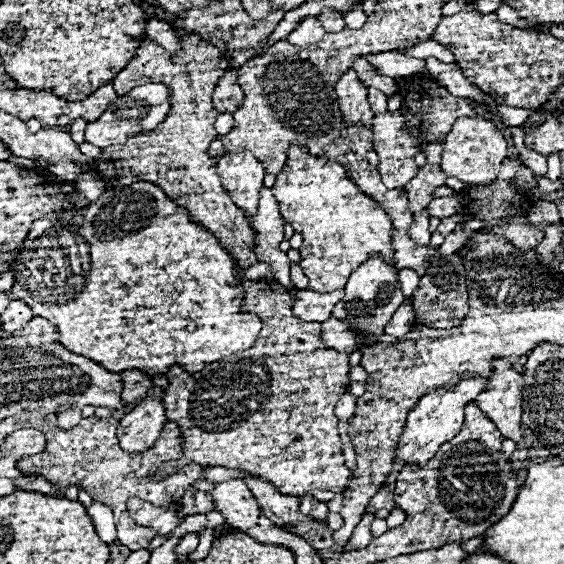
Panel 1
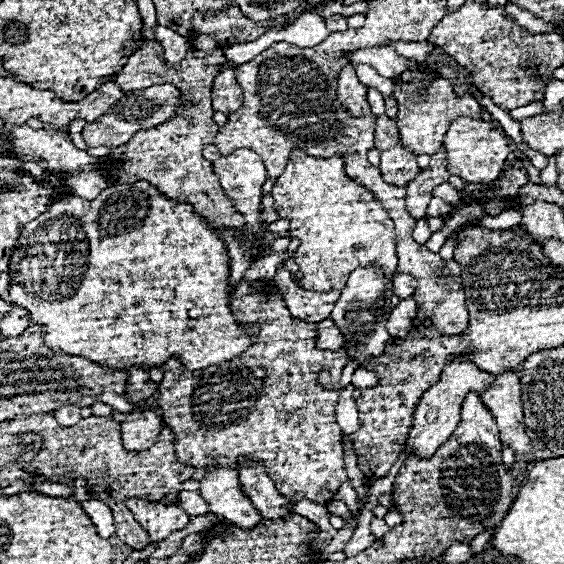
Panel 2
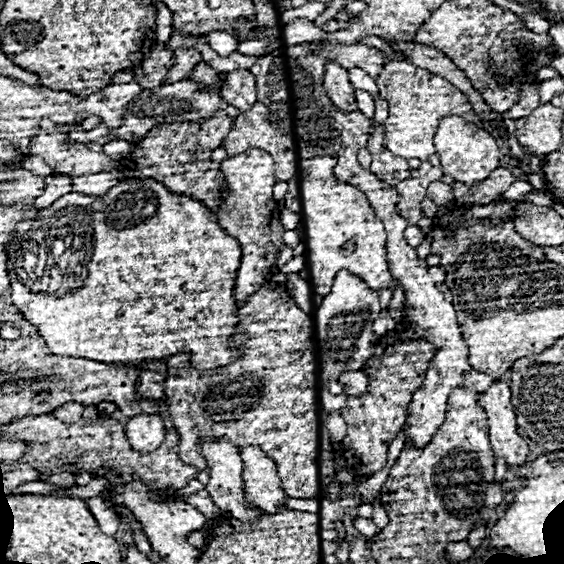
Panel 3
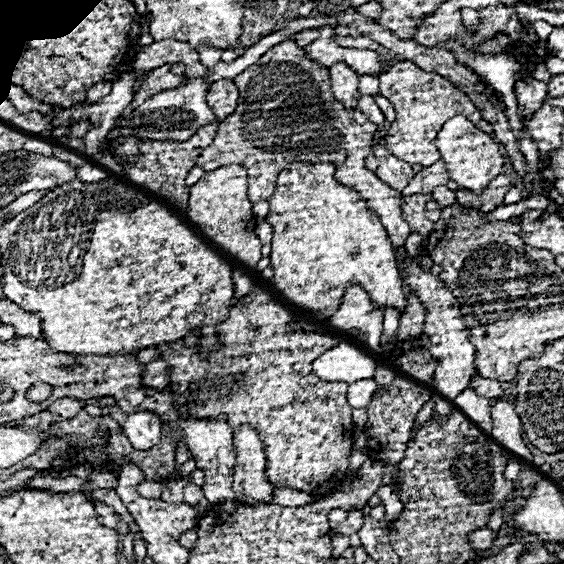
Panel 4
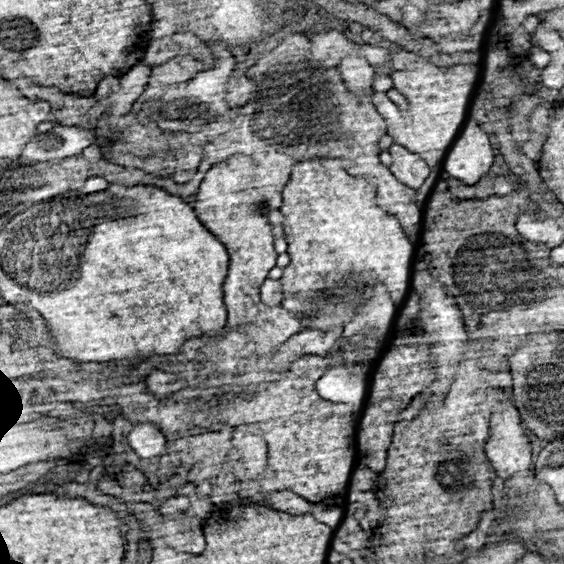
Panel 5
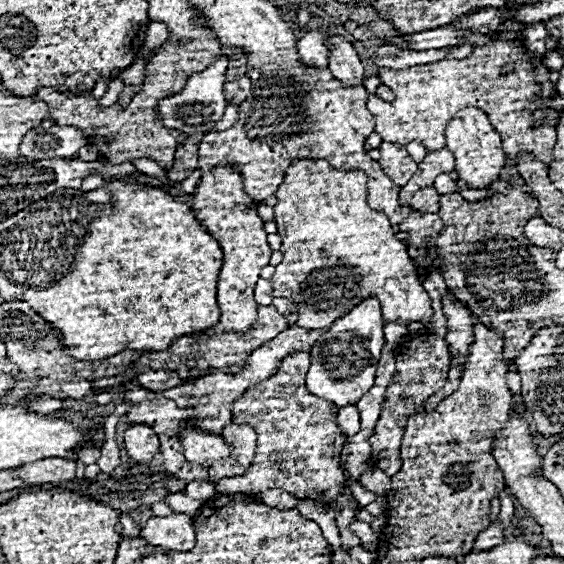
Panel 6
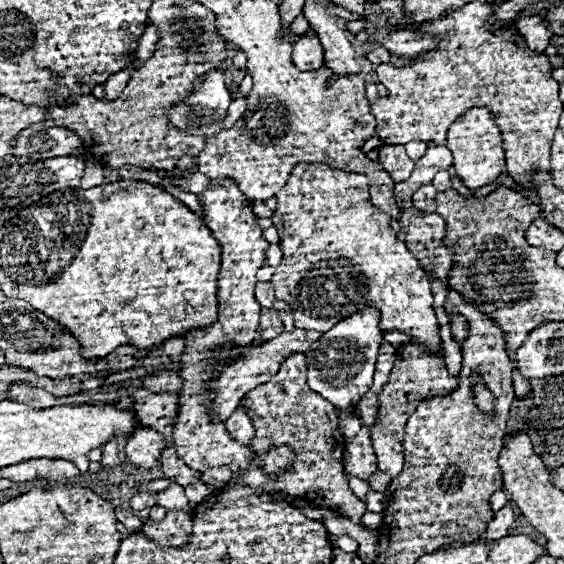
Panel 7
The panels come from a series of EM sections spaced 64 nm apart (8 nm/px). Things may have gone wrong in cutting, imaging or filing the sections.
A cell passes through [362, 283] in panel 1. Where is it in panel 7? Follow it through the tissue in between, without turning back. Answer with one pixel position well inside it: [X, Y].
[341, 365]

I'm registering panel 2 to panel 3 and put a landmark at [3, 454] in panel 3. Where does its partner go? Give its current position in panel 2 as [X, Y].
[0, 454]

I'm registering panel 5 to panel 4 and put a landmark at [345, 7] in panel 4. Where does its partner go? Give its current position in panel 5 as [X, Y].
[357, 3]

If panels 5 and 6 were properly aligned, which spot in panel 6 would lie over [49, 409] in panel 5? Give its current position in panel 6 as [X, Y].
[44, 407]

